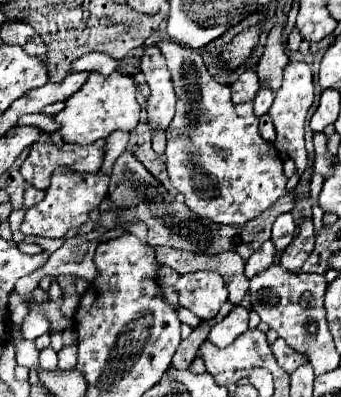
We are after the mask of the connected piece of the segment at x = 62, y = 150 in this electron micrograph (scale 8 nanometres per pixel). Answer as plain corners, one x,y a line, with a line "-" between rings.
43,133
33,145
31,151
27,155
27,159
21,165
21,175
27,183
31,183
37,189
47,189
49,187
49,177
53,173
55,167
71,167
75,171
85,171
85,173
93,173
97,169
101,169
103,163
103,153
105,153
105,139
95,141
91,145
69,145
63,143
61,137
57,133

